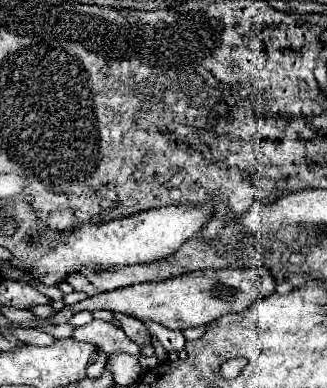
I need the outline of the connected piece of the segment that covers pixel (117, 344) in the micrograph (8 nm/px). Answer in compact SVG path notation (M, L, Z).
M92 321L88 325L82 325L82 327L76 327L74 329L74 335L72 335L76 341L80 341L80 337L86 337L86 339L98 339L98 349L102 349L104 353L128 353L132 357L136 357L140 361L140 367L144 371L148 369L154 369L158 365L158 359L156 357L142 357L140 355L140 347L130 341L122 329L110 325L110 323L104 323L104 321Z

